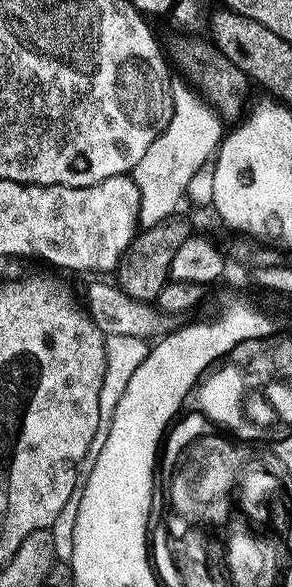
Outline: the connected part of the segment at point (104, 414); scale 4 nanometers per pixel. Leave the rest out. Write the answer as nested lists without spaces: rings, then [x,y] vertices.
[[[110,335],[107,338],[107,373],[104,380],[104,390],[99,395],[99,423],[97,434],[90,443],[90,449],[87,452],[86,459],[80,465],[77,486],[70,497],[65,510],[62,511],[52,527],[52,534],[55,541],[55,553],[57,560],[62,563],[70,563],[74,555],[74,530],[77,526],[79,508],[82,505],[82,498],[86,493],[90,483],[90,478],[94,475],[94,467],[98,464],[99,456],[106,447],[106,442],[110,439],[110,427],[113,426],[114,415],[117,414],[118,404],[121,403],[123,395],[126,393],[126,387],[129,386],[130,379],[137,374],[138,368],[146,361],[151,353],[149,342],[141,340],[136,336]]]

